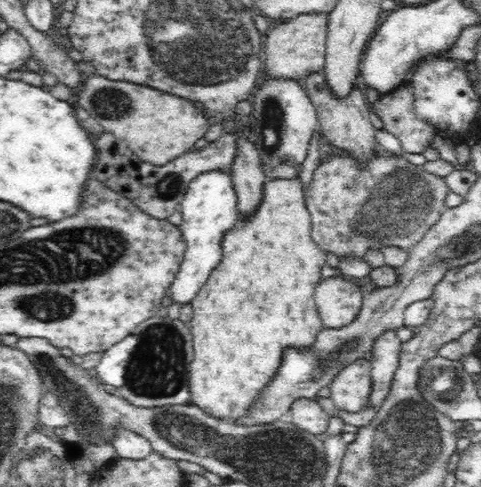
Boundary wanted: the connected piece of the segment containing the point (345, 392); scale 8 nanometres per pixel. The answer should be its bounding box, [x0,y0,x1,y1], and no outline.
[330,359,372,412]

